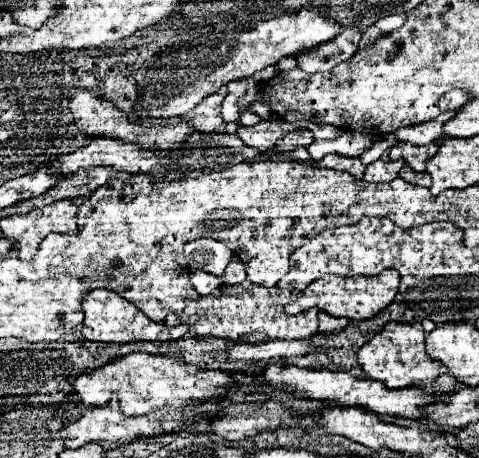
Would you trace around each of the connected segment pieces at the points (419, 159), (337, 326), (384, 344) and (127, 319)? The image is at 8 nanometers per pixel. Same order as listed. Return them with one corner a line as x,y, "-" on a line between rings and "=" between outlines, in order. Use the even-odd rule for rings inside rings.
397,143
389,149
389,159
403,159
411,169
425,171
425,161
437,153
437,145
411,145
411,143
=
319,313
319,333
331,333
331,331
341,331
341,319
335,319
327,313
=
391,321
369,343
365,343
357,355
365,375
369,379
377,379
385,383
389,389
431,383
439,377
441,371
441,363
431,359
425,351
425,331
421,329
421,323
=
95,289
83,301
83,337
87,341
107,341
107,343
131,343
131,341
171,341
171,329
151,321
133,303
109,289

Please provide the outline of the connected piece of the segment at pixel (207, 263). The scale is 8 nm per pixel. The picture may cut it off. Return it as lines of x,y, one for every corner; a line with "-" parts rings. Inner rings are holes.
195,239
185,245
185,261
191,271
205,271
221,277
235,253
215,239

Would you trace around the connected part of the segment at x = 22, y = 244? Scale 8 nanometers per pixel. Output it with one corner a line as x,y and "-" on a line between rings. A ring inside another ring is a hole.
69,199
55,201
27,215
13,215
1,221
1,231
17,247
19,259
31,259
49,233
77,235
77,205

